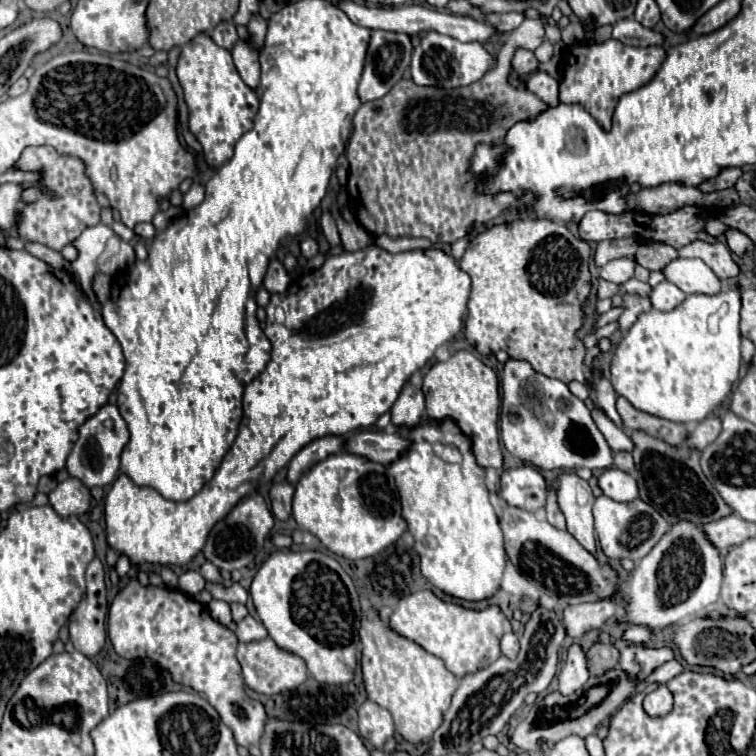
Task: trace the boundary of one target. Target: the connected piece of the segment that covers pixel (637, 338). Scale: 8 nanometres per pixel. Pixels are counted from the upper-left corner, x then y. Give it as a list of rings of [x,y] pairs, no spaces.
[[[741,286],[729,288],[719,294],[691,294],[677,308],[669,312],[649,310],[637,318],[631,332],[619,342],[611,360],[611,386],[617,396],[631,402],[633,408],[659,416],[671,422],[689,424],[701,422],[717,408],[731,392],[733,382],[741,368],[741,334],[739,334],[739,310],[741,310]]]

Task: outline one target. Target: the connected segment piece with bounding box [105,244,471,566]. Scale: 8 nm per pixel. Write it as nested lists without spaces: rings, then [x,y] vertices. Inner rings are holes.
[[[371,244],[363,250],[357,250],[357,252],[343,252],[339,256],[331,256],[325,260],[325,264],[315,270],[315,272],[309,272],[301,278],[297,278],[295,282],[289,284],[287,292],[283,294],[273,294],[271,296],[271,302],[267,306],[267,326],[265,326],[265,334],[267,338],[271,340],[271,362],[265,366],[265,370],[251,382],[245,386],[245,396],[243,396],[243,420],[241,420],[241,426],[239,426],[239,434],[231,446],[231,450],[225,454],[221,466],[217,468],[215,476],[201,488],[201,492],[197,492],[189,502],[171,502],[171,500],[165,500],[159,492],[155,492],[153,488],[145,488],[145,486],[137,486],[133,484],[125,474],[119,474],[117,480],[111,484],[111,490],[107,492],[105,496],[105,524],[107,524],[107,546],[115,550],[117,556],[127,556],[129,562],[133,566],[139,566],[139,564],[151,564],[151,566],[185,566],[187,562],[191,562],[191,558],[195,554],[201,552],[205,540],[207,540],[207,534],[209,530],[213,528],[213,524],[217,524],[217,520],[221,520],[221,516],[227,516],[229,514],[229,508],[233,508],[233,504],[237,504],[237,500],[243,500],[249,492],[255,492],[257,490],[257,484],[261,480],[261,476],[265,474],[265,468],[269,464],[269,478],[273,478],[273,474],[277,470],[281,470],[283,466],[289,464],[289,460],[303,448],[307,446],[311,440],[315,438],[321,438],[321,436],[327,436],[327,434],[335,434],[335,436],[345,436],[357,428],[367,428],[367,426],[373,426],[377,422],[377,418],[385,412],[391,410],[391,406],[395,404],[395,400],[399,398],[401,394],[401,388],[405,386],[405,382],[411,378],[411,374],[417,370],[417,368],[423,368],[429,358],[433,356],[433,352],[445,344],[447,340],[451,340],[459,330],[461,330],[461,322],[463,322],[463,314],[465,314],[465,306],[467,306],[467,298],[469,298],[469,290],[471,290],[471,280],[469,280],[469,274],[465,274],[457,262],[441,252],[441,250],[411,250],[411,252],[401,252],[401,254],[389,254],[385,252],[383,248]],[[281,306],[287,314],[285,322],[279,324],[275,322],[273,318],[273,312],[275,308]]]

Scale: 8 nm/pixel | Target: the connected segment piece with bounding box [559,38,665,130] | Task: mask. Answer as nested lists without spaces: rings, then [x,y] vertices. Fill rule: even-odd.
[[[609,38],[603,44],[573,44],[563,52],[563,78],[559,82],[559,100],[565,104],[581,104],[605,130],[611,128],[611,114],[619,96],[641,88],[645,80],[653,78],[657,64],[665,58],[661,46],[631,48],[619,40]]]

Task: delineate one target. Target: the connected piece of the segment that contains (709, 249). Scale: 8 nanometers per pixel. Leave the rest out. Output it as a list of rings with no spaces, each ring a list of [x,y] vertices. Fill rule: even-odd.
[[[693,240],[679,248],[679,256],[683,258],[701,258],[721,280],[733,278],[739,274],[739,266],[731,258],[731,250],[721,242],[705,242]]]

